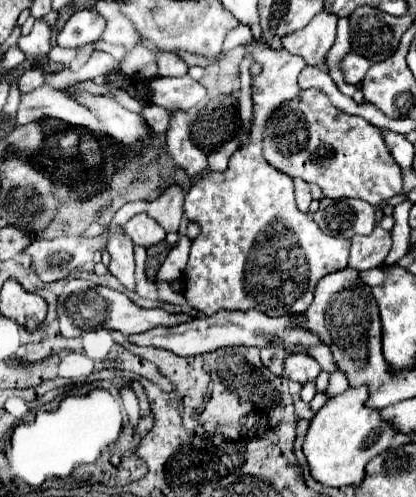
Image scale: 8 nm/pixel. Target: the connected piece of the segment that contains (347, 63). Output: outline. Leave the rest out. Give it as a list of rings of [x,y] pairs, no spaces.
[[[349,52],[349,54],[341,60],[341,72],[343,72],[345,82],[347,82],[347,84],[359,84],[359,82],[365,78],[369,66],[371,66],[371,62],[369,62],[367,58]]]

